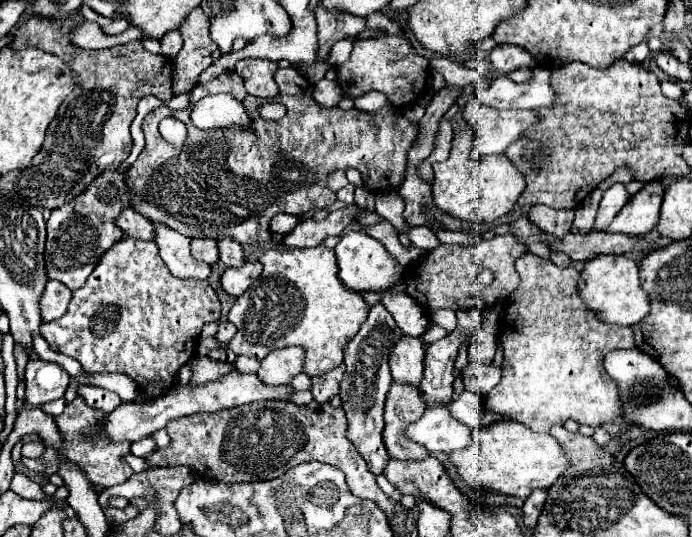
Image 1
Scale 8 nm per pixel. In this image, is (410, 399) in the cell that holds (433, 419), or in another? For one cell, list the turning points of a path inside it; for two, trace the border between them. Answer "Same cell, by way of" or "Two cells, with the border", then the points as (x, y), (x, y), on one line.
Two cells, with the border (425, 409), (420, 419), (409, 423), (405, 427), (405, 437), (409, 441), (423, 446), (423, 449), (432, 454)

